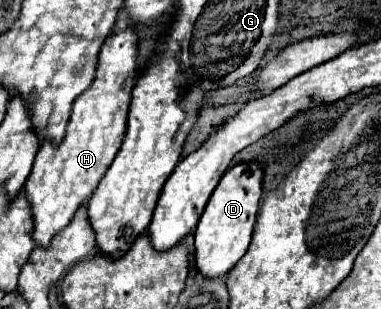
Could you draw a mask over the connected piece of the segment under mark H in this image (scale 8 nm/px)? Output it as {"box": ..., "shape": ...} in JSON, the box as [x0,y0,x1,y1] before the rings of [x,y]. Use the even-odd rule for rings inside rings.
{"box":[24,17,138,247],"shape":[[[120,17],[100,51],[94,83],[74,101],[62,143],[56,145],[42,141],[32,173],[24,185],[24,193],[34,215],[32,239],[38,245],[48,247],[50,239],[70,223],[76,209],[94,193],[102,175],[108,171],[116,153],[120,151],[128,123],[130,93],[138,73],[136,59],[138,33],[134,31],[134,23],[128,21],[128,17]]]}

